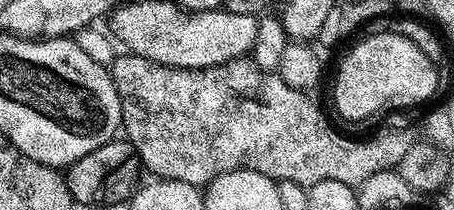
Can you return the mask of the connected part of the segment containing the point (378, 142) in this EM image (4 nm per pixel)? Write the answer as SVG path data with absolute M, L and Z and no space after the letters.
M121 53L111 64L111 74L121 98L123 135L137 150L142 168L150 171L150 176L187 181L187 185L199 188L223 173L254 171L274 181L295 182L306 189L319 181L343 181L343 185L357 189L360 183L375 178L380 171L389 173L400 168L403 157L407 157L407 149L411 149L415 141L415 135L405 127L381 127L365 140L340 135L313 97L299 89L291 89L280 75L259 69L249 57L192 71Z

